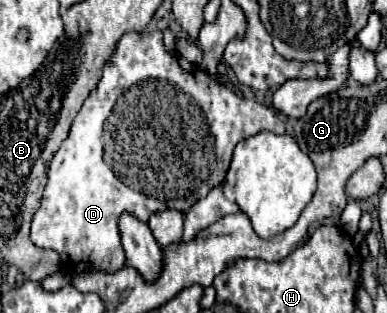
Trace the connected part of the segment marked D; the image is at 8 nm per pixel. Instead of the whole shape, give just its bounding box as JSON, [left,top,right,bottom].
[31,31,285,271]

